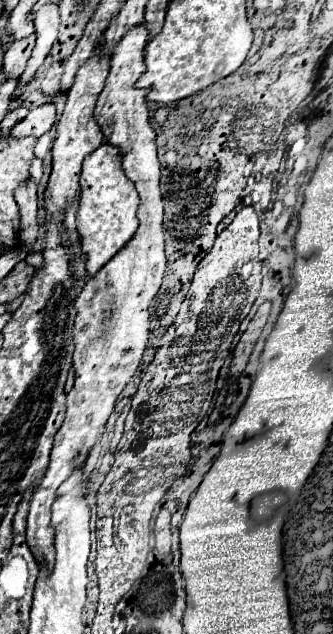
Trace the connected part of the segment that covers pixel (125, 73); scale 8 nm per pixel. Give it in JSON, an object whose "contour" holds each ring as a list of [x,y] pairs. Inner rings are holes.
{"contour":[[[146,26],[132,28],[116,46],[116,52],[110,58],[110,74],[106,86],[98,98],[96,122],[102,132],[110,136],[110,144],[122,148],[122,166],[128,178],[136,184],[140,194],[138,220],[140,228],[132,240],[106,264],[96,276],[92,276],[76,298],[76,324],[74,324],[74,370],[76,382],[66,400],[66,418],[56,432],[54,446],[50,452],[50,466],[44,474],[40,488],[36,488],[26,528],[26,542],[38,562],[48,564],[52,572],[54,564],[54,528],[50,526],[50,512],[56,500],[58,486],[72,476],[72,472],[84,464],[90,450],[102,436],[114,404],[126,384],[132,380],[136,370],[142,364],[144,350],[148,348],[150,334],[150,304],[160,290],[166,254],[164,254],[164,204],[160,192],[160,160],[156,154],[156,132],[148,122],[146,106],[134,106],[138,100],[136,82],[146,72],[144,48],[148,44]]]}

